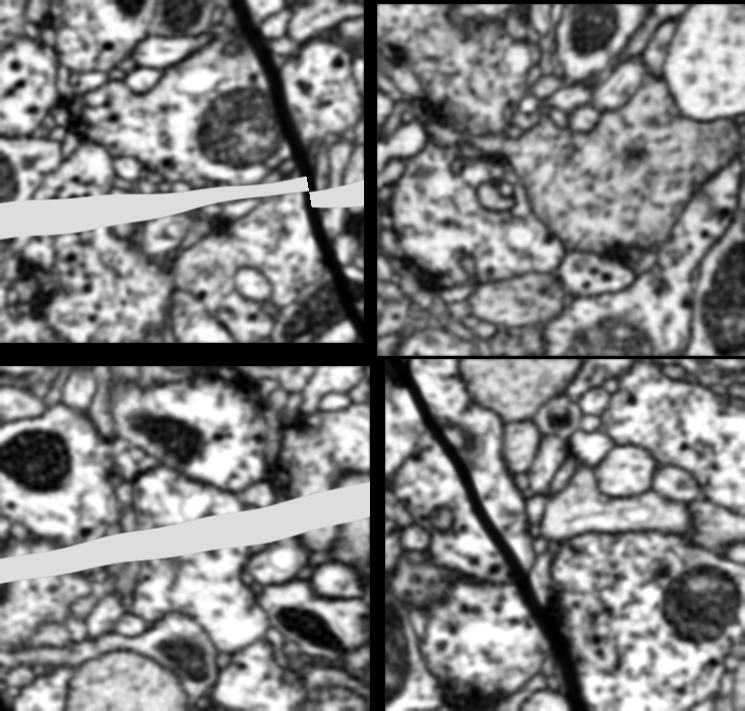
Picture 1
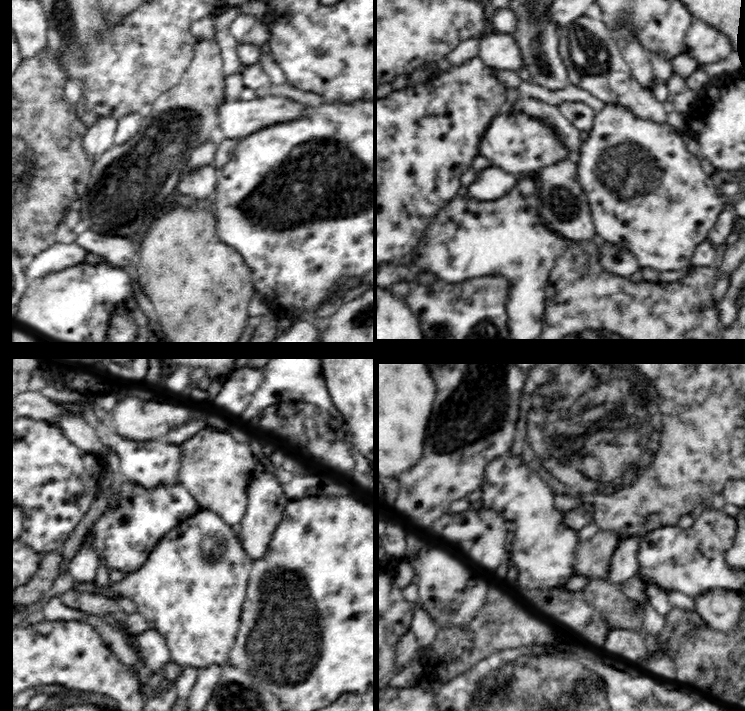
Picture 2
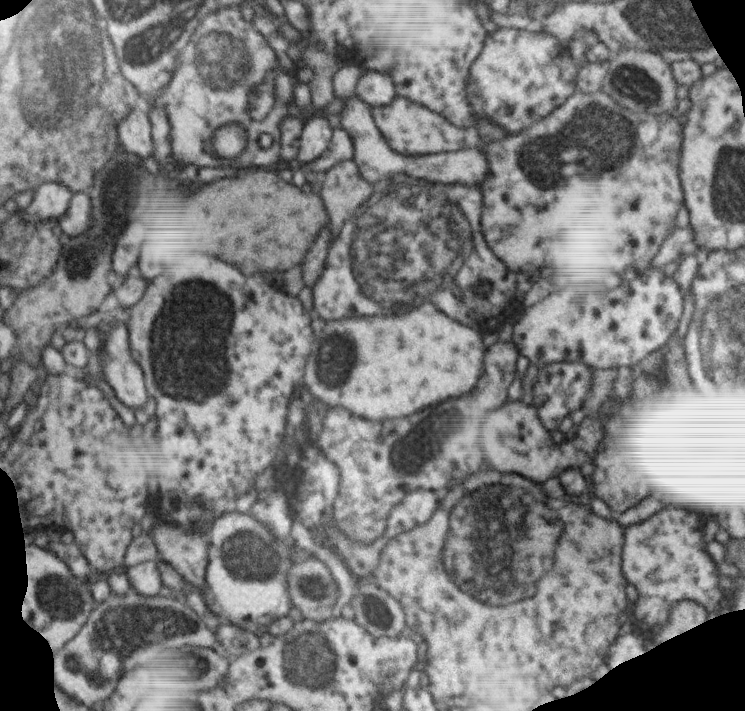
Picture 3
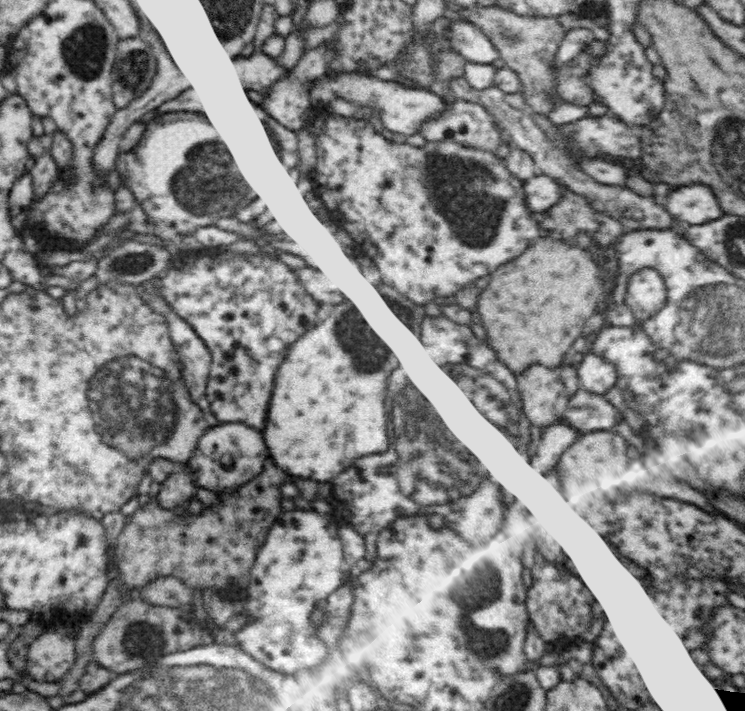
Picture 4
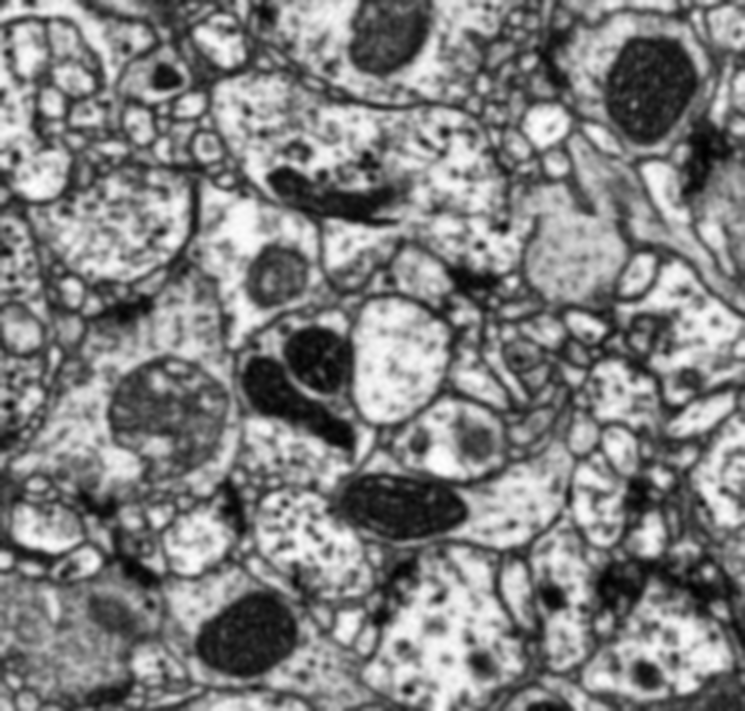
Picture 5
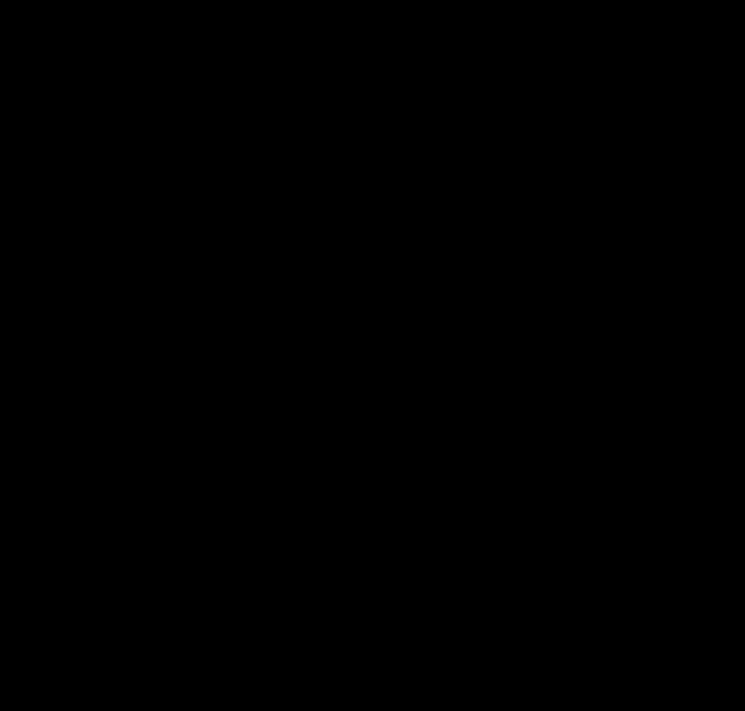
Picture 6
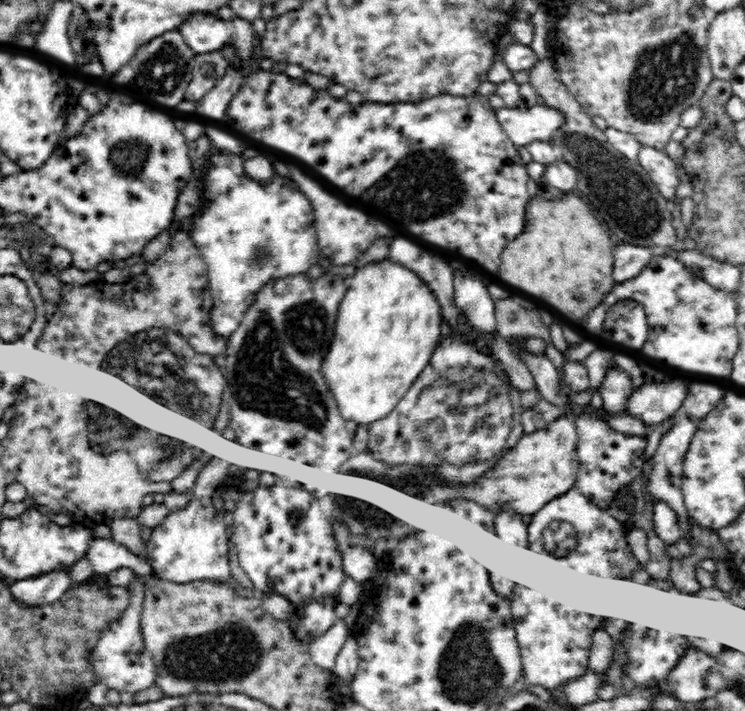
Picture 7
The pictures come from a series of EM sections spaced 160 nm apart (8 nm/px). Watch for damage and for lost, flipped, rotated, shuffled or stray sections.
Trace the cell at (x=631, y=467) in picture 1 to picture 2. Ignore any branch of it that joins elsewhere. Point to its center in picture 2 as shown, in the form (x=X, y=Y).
(x=217, y=472)

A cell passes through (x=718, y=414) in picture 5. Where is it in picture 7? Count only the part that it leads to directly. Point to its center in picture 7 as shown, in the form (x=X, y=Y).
(x=654, y=403)

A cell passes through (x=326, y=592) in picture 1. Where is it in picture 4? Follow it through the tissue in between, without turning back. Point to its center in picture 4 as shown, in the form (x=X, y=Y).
(x=696, y=205)

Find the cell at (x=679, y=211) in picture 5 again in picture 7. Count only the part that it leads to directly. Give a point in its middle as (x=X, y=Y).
(x=659, y=165)

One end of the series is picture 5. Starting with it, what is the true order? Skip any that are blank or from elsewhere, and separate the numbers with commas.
5, 7, 2, 3, 4, 1

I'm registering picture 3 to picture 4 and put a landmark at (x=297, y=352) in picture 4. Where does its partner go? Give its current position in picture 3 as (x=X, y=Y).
(x=378, y=413)

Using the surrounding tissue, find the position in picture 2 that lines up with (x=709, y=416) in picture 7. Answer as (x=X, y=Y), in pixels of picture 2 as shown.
(x=65, y=437)

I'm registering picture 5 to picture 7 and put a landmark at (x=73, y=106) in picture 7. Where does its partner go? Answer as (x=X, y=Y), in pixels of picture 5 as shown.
(x=45, y=143)

